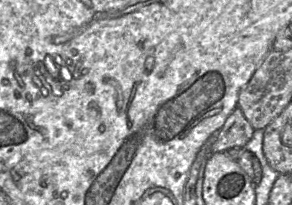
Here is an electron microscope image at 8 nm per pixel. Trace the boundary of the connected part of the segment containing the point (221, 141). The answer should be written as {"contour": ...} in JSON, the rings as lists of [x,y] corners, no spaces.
{"contour":[[[236,107],[226,119],[222,128],[208,143],[210,152],[226,152],[232,148],[244,148],[254,133],[243,111]]]}

